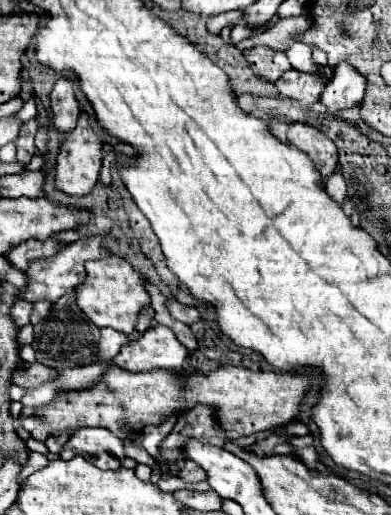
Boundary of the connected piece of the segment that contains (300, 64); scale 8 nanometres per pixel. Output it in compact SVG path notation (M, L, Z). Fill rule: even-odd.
M296 42L292 44L288 50L286 50L286 56L292 64L292 68L300 68L300 70L306 70L306 72L324 72L326 78L330 78L332 70L328 66L316 66L314 60L312 60L312 54L310 54L310 46L302 44L302 42Z

